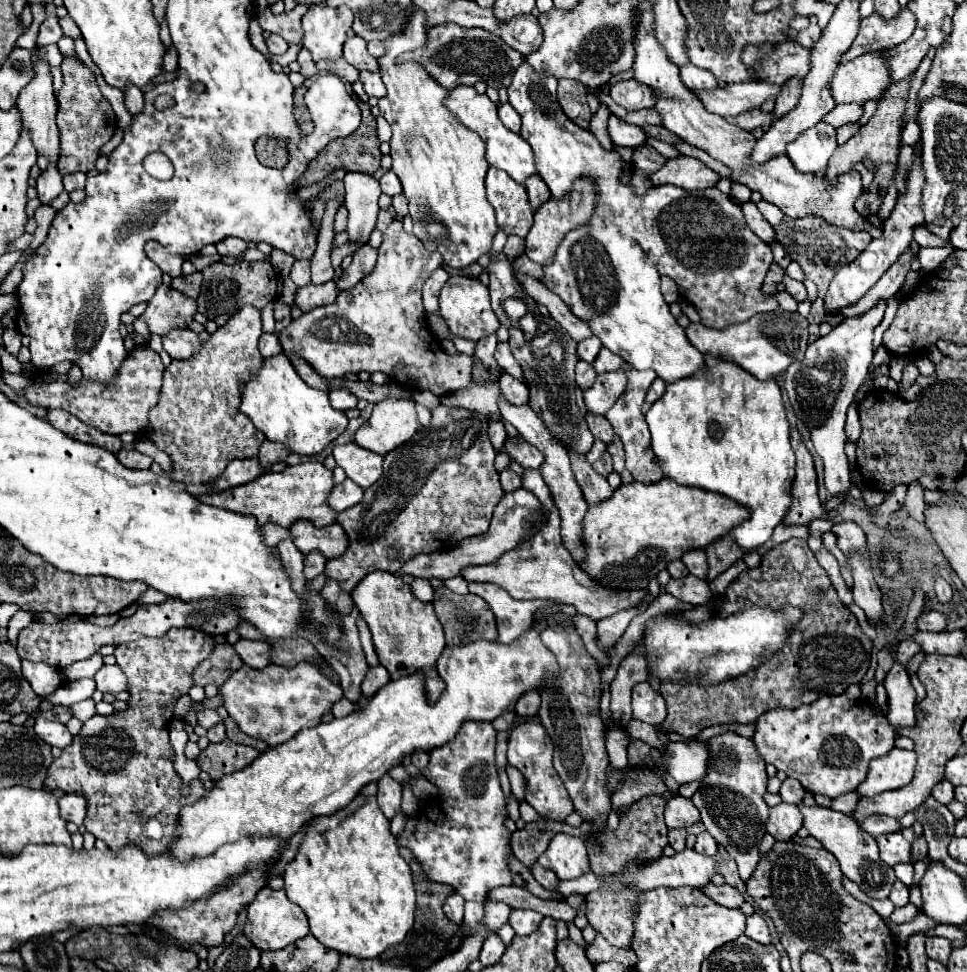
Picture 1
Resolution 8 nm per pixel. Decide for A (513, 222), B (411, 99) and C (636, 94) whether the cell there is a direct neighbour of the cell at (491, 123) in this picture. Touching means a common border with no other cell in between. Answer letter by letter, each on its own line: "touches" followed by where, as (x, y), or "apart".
A: touches (498, 168)
B: touches (466, 127)
C: apart

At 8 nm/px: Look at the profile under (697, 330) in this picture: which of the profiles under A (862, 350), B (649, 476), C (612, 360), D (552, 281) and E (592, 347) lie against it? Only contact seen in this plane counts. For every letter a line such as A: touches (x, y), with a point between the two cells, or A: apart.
A: touches (798, 360)
B: apart
C: apart
D: touches (691, 343)
E: apart

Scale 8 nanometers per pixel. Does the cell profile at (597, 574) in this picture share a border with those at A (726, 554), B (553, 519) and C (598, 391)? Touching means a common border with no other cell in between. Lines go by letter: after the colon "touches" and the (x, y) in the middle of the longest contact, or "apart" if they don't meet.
A: touches (715, 539)
B: touches (604, 586)
C: apart

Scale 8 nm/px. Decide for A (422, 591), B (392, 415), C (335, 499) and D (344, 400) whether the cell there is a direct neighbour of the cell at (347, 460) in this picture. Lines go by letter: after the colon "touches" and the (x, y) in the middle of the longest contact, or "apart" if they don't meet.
A: apart
B: touches (368, 449)
C: touches (356, 483)
D: apart

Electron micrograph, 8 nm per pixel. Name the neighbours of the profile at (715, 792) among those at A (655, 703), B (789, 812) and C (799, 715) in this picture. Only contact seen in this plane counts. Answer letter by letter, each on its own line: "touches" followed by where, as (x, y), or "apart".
A: apart
B: touches (766, 819)
C: touches (758, 752)

